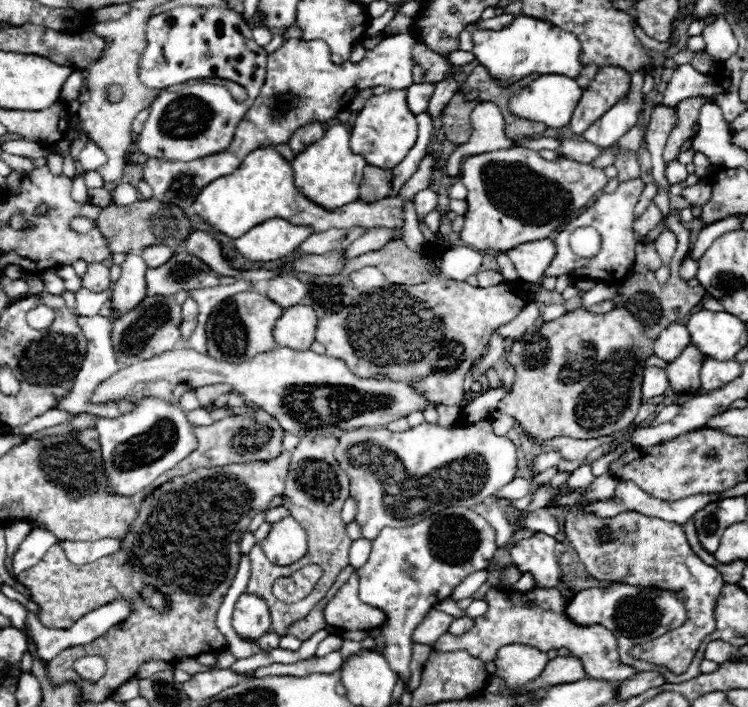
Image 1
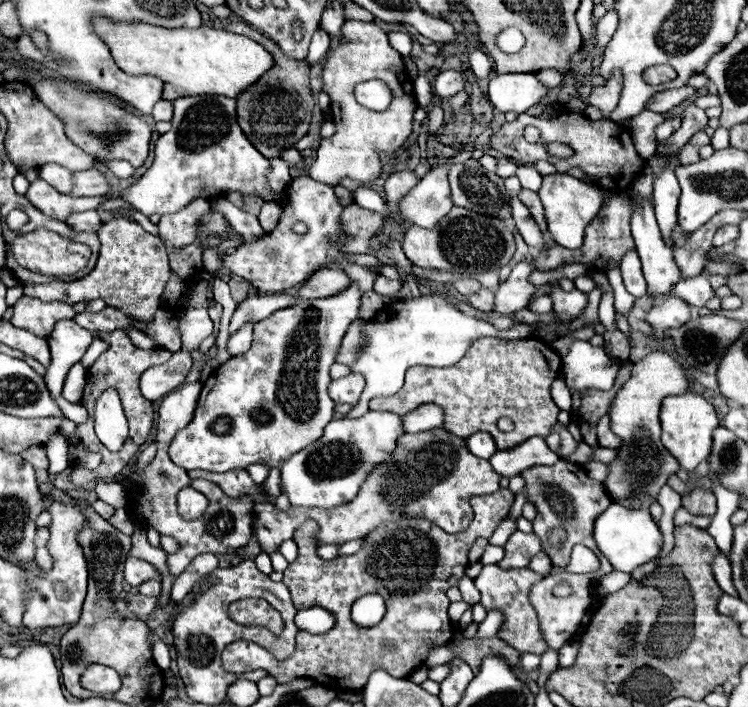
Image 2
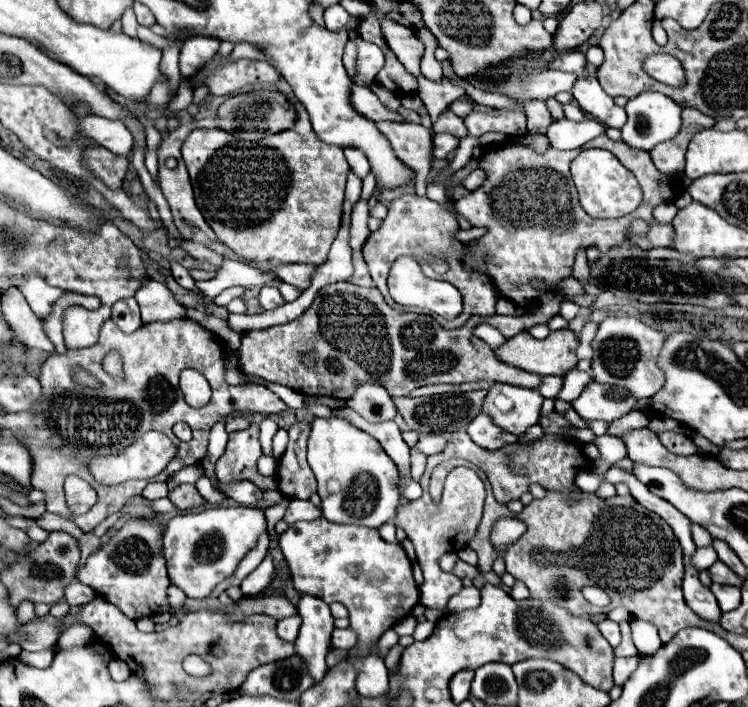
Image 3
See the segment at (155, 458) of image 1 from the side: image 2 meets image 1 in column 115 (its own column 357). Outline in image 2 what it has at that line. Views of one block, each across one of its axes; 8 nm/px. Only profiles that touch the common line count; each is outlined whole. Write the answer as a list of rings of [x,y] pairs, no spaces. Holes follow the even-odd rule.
[[[370,410],[360,418],[332,420],[324,428],[320,440],[296,452],[280,466],[280,484],[290,504],[334,508],[350,502],[358,494],[368,472],[386,458],[390,460],[390,452],[402,434],[402,416],[390,412]]]

